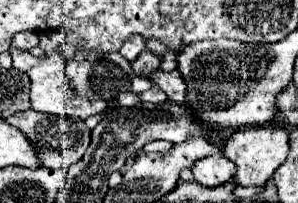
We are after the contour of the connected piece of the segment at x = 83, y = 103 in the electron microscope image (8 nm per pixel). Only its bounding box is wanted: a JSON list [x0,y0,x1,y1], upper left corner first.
[28,51,107,119]

